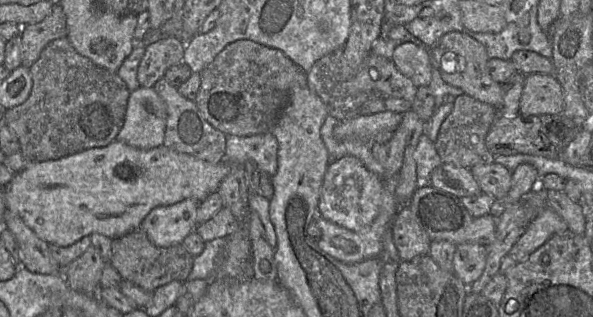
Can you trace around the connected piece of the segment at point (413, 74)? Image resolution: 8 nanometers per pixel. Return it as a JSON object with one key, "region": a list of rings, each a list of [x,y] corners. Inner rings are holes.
{"region":[[[404,42],[396,47],[392,60],[417,87],[429,86],[431,83],[433,65],[427,48]]]}

